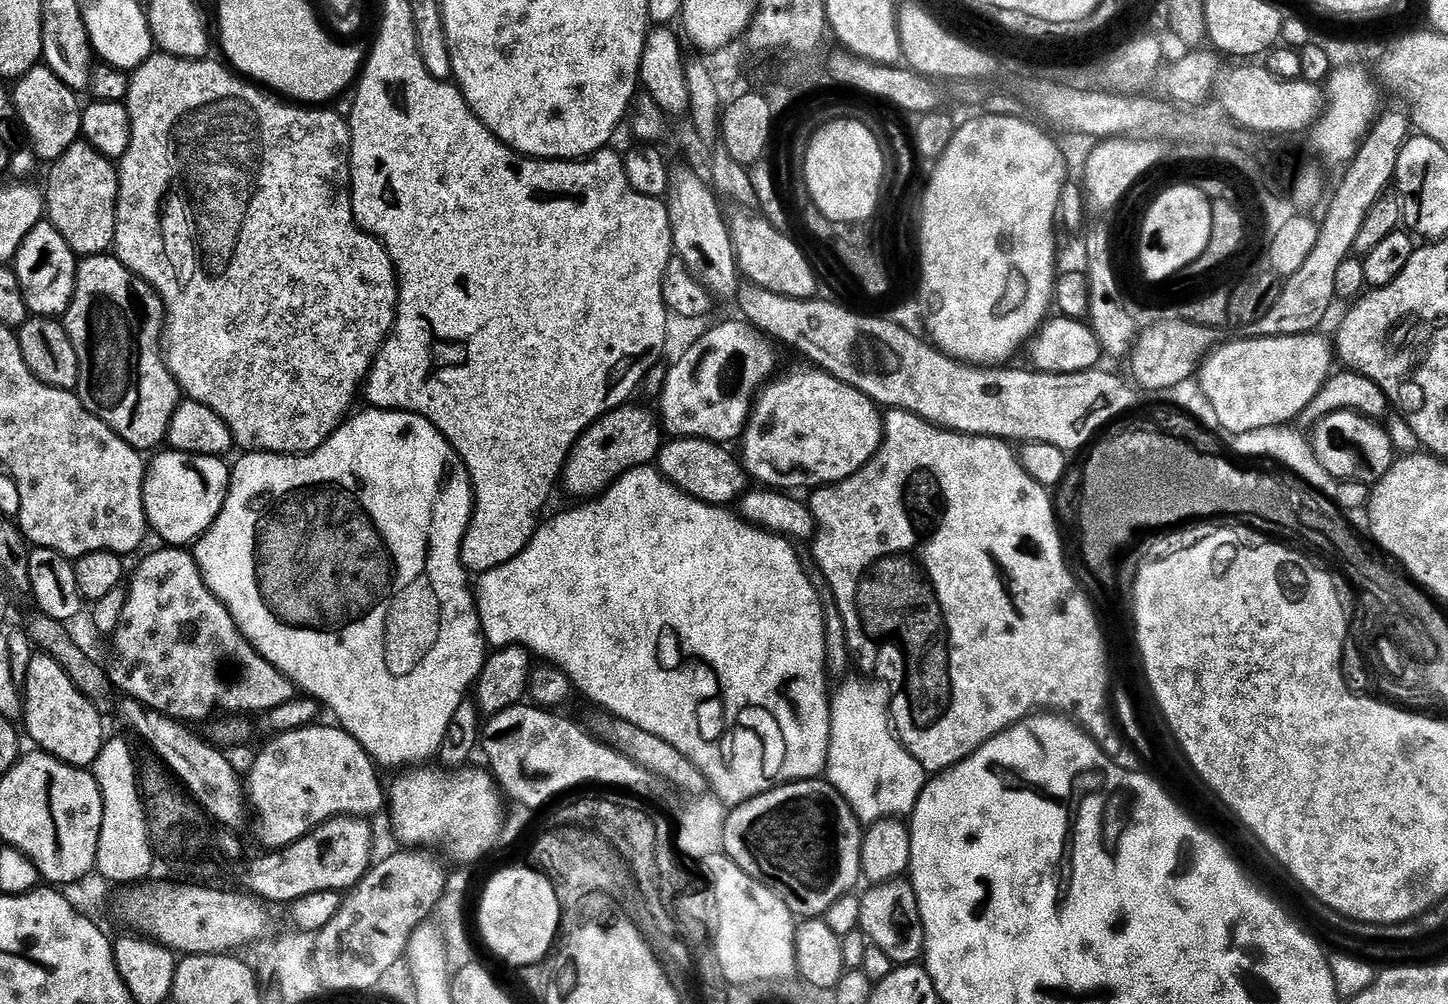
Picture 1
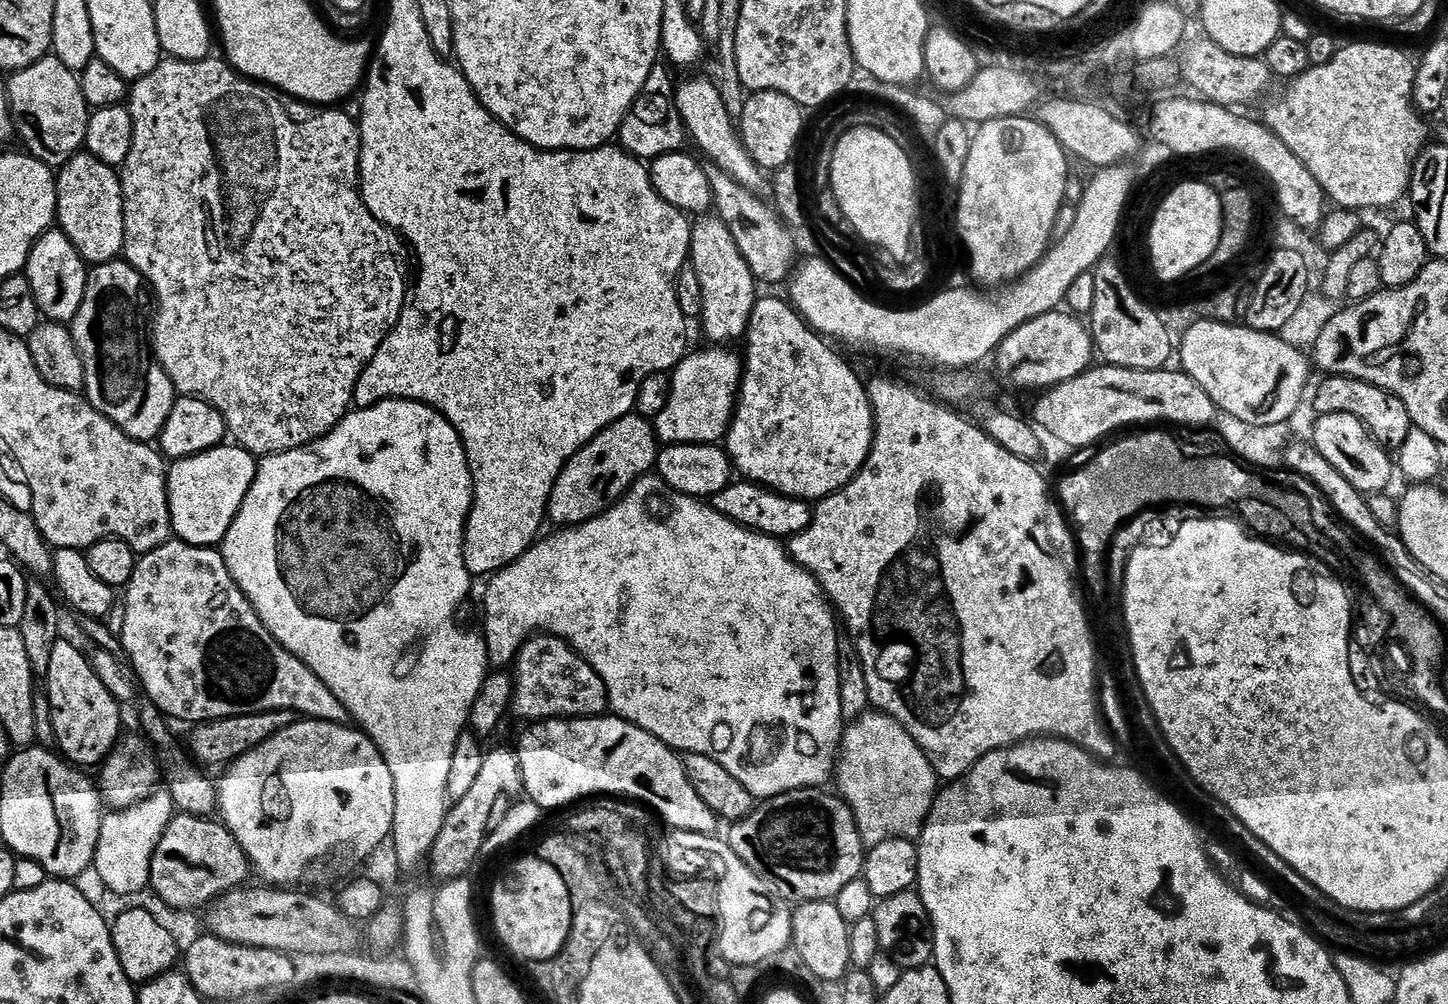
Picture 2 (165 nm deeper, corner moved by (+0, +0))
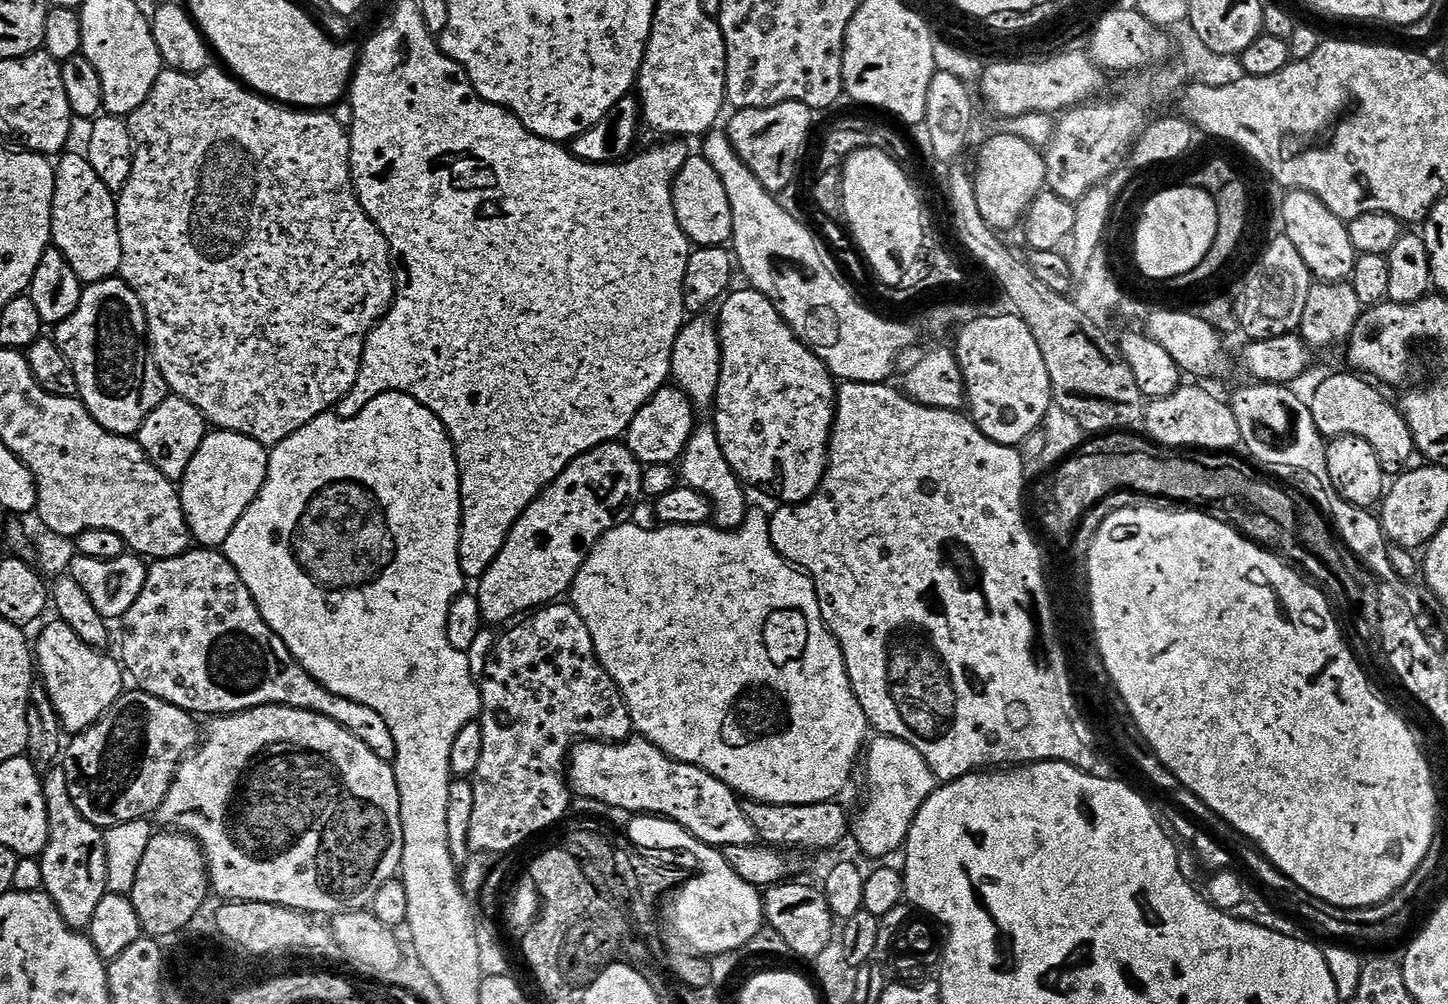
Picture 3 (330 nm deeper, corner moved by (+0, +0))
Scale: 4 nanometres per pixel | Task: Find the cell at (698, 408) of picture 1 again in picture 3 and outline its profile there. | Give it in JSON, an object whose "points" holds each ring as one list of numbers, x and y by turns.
{"points":[[675,386,659,388,634,414,626,433,628,449,635,454,641,465,669,464,679,461,684,454,689,438,698,427,697,413,685,392]]}

